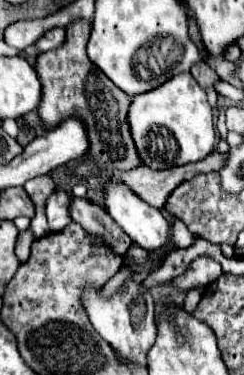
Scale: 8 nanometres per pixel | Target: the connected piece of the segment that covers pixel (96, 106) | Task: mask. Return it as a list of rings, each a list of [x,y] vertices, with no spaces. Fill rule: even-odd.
[[[74,21],[66,27],[66,41],[62,47],[40,53],[36,59],[36,73],[42,83],[42,99],[38,115],[46,131],[58,127],[62,121],[76,117],[84,123],[90,147],[86,157],[74,165],[76,177],[90,177],[104,171],[130,171],[142,167],[136,143],[130,133],[128,107],[132,97],[118,89],[86,55],[86,43],[90,39],[90,23]]]

